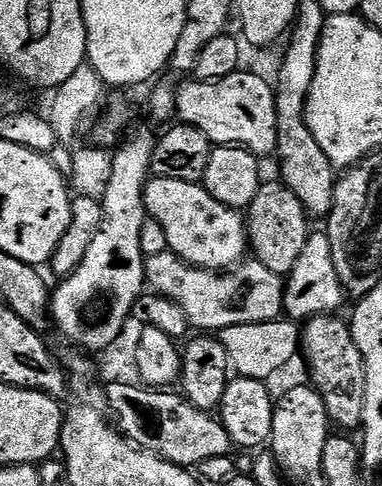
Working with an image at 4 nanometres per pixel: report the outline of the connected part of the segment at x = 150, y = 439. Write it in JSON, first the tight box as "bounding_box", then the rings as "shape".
{"bounding_box":[105,383,232,469],"shape":[[[113,383],[106,384],[105,390],[107,390],[107,399],[110,402],[108,412],[120,434],[144,451],[150,451],[151,454],[157,455],[161,459],[169,460],[170,463],[188,469],[197,467],[211,457],[232,454],[231,438],[218,418],[206,410],[195,407],[182,394],[174,395],[175,391],[171,389],[148,389],[143,385],[134,387],[133,385]]]}

